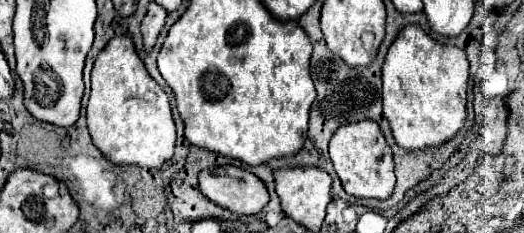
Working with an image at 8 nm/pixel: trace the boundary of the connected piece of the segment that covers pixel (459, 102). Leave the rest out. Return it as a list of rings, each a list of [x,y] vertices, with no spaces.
[[[404,27],[392,43],[382,69],[384,81],[384,117],[390,123],[396,143],[406,151],[438,149],[448,143],[466,123],[466,89],[468,89],[468,59],[460,47],[446,47],[432,41],[420,27]]]

